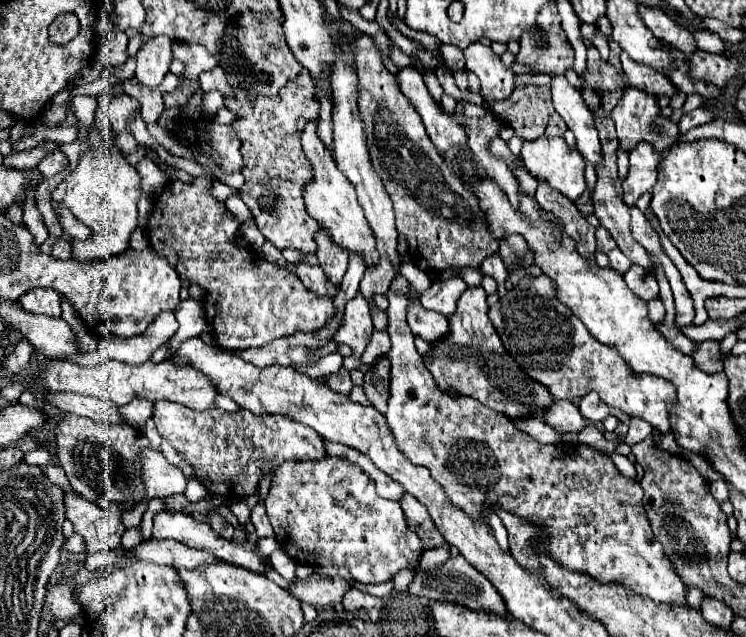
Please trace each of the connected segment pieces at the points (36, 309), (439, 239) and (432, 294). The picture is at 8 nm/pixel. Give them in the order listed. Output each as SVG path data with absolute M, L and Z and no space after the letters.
M32 289L32 293L26 293L20 297L20 305L24 311L34 315L48 315L48 317L60 317L60 293L54 289Z
M366 35L358 37L354 49L348 51L348 59L354 61L358 73L358 103L366 125L372 165L394 203L396 231L406 237L412 263L426 273L444 271L446 267L480 267L488 255L498 251L496 237L484 225L480 203L432 145L420 115L402 95L396 77L384 67L374 41Z
M462 277L434 281L432 287L422 295L420 303L426 309L432 309L432 311L442 313L442 315L450 315L456 311L456 303L458 303L460 295L464 293L464 289L468 289L468 285L464 283Z

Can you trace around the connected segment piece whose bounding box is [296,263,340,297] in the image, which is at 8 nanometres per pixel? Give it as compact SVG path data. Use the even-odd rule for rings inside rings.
M300 263L296 269L296 275L318 297L336 297L336 293L340 291L340 285L332 285L332 281L328 281L328 275L324 273L324 269L320 269L318 265L312 267L308 263Z

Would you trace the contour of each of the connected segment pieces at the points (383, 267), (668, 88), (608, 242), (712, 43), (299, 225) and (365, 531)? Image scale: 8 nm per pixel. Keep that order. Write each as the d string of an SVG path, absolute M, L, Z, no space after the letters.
M382 257L376 265L366 267L366 273L360 281L360 291L368 299L368 303L372 303L372 293L382 293L384 295L388 291L394 275L396 275L394 267L390 267L386 257Z
M624 51L620 55L622 55L622 69L632 87L652 93L654 97L664 95L668 99L672 99L678 93L678 89L672 85L672 81L668 81L662 73L656 73L654 69L648 69L646 65L636 65L636 61L632 61L628 57L628 53L624 53Z
M602 225L596 227L596 241L598 241L598 251L602 253L608 253L610 249L616 247L616 241L612 241L612 235Z
M700 29L696 33L692 33L696 37L696 45L704 51L710 51L710 53L722 53L724 51L724 41L720 39L718 33L714 31L708 31L708 29Z
M304 69L302 75L282 87L278 95L258 95L252 103L246 101L244 89L236 89L232 99L226 97L226 107L238 115L238 121L232 123L232 127L242 139L242 175L246 177L240 195L252 211L256 227L278 249L300 249L306 253L316 251L314 233L320 223L314 221L304 207L302 187L312 179L312 173L300 147L300 131L304 129L306 119L316 119L320 111L310 73Z
M324 457L316 463L284 463L276 471L276 479L272 481L270 493L264 503L280 549L284 549L294 561L304 565L346 567L360 583L384 583L390 581L400 569L416 563L422 555L422 541L408 527L400 503L378 497L370 477L366 477L366 473L362 473L356 465L338 457Z

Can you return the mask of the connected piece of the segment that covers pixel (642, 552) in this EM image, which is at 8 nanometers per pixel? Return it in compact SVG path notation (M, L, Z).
M388 293L388 335L392 339L392 349L388 355L392 355L392 373L390 373L390 399L388 399L388 411L386 411L386 419L388 419L388 427L390 431L394 433L396 437L396 443L400 447L400 451L408 457L408 459L414 459L416 465L424 465L424 467L430 467L432 469L432 479L436 483L440 483L440 487L448 493L450 501L460 507L464 513L468 513L472 519L478 519L478 521L484 521L488 523L486 515L492 513L494 509L502 509L502 511L508 511L516 517L528 517L532 523L536 523L544 537L542 539L534 539L530 543L530 547L536 551L536 553L546 553L550 555L558 565L564 565L566 569L570 571L580 571L580 573L588 573L592 575L596 581L600 583L614 583L614 585L624 585L626 589L630 589L632 593L640 593L642 597L648 597L656 603L678 603L678 605L688 605L686 603L686 585L682 583L680 575L676 573L676 569L672 569L672 563L670 559L664 555L660 543L654 539L652 535L652 529L650 529L650 523L646 519L646 511L644 511L644 505L642 505L642 487L636 479L628 479L624 477L612 463L612 459L602 453L602 451L596 451L594 447L588 447L588 445L570 445L570 443L558 443L558 445L542 445L538 443L536 439L532 439L528 433L520 431L512 421L510 417L506 417L504 413L498 413L494 409L488 409L484 407L480 401L476 401L474 397L450 397L446 393L442 393L432 375L428 373L428 369L424 367L422 363L422 357L420 353L416 351L414 347L414 335L406 323L406 295L400 295L400 293Z

